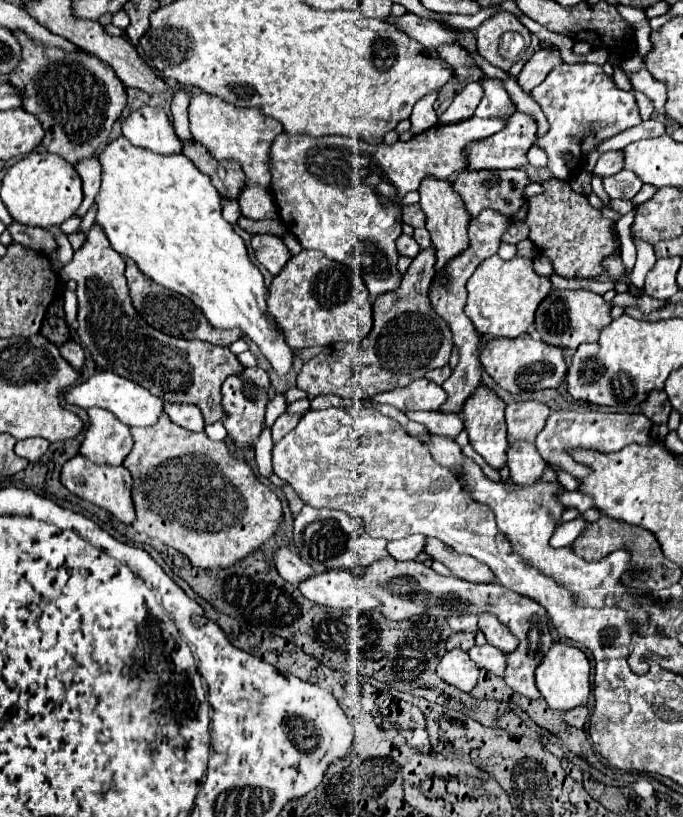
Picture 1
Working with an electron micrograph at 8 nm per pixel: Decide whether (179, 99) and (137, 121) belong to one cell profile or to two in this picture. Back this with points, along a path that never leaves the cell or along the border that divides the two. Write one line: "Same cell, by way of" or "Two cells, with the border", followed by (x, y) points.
Two cells, with the border (170, 116), (170, 118), (172, 118), (173, 121), (174, 130), (176, 131), (178, 138), (180, 138), (180, 140), (184, 144)

